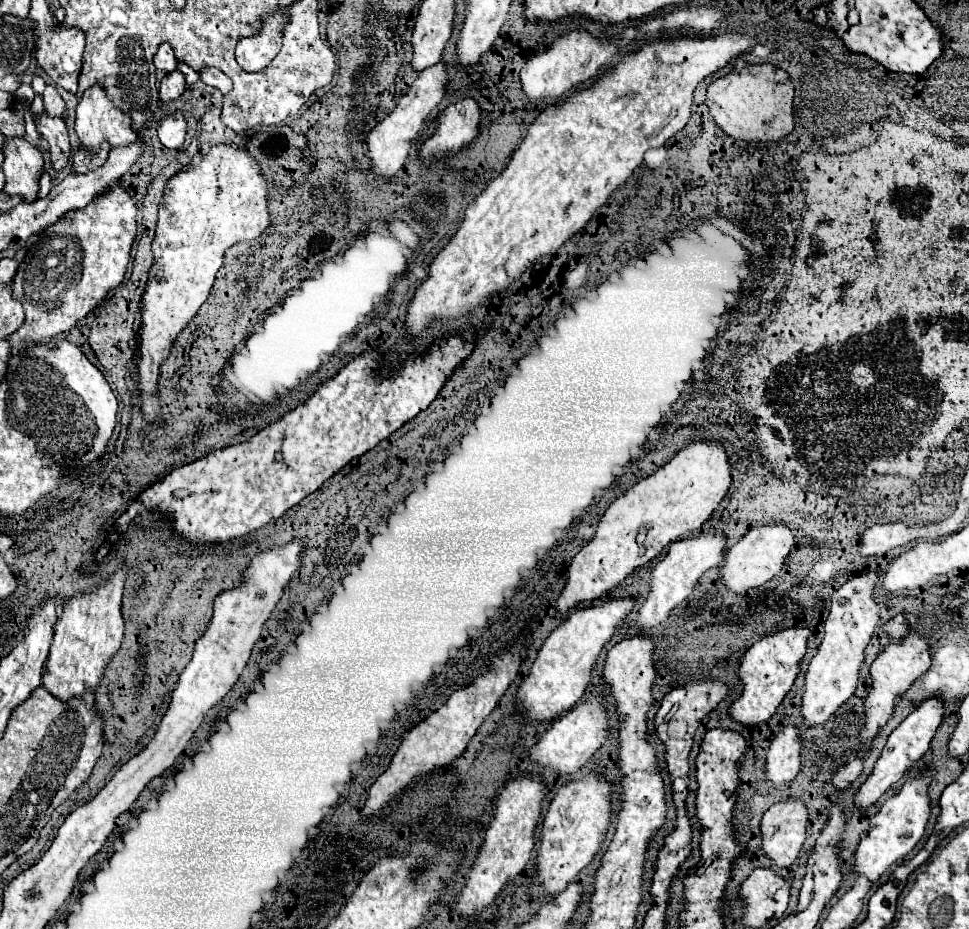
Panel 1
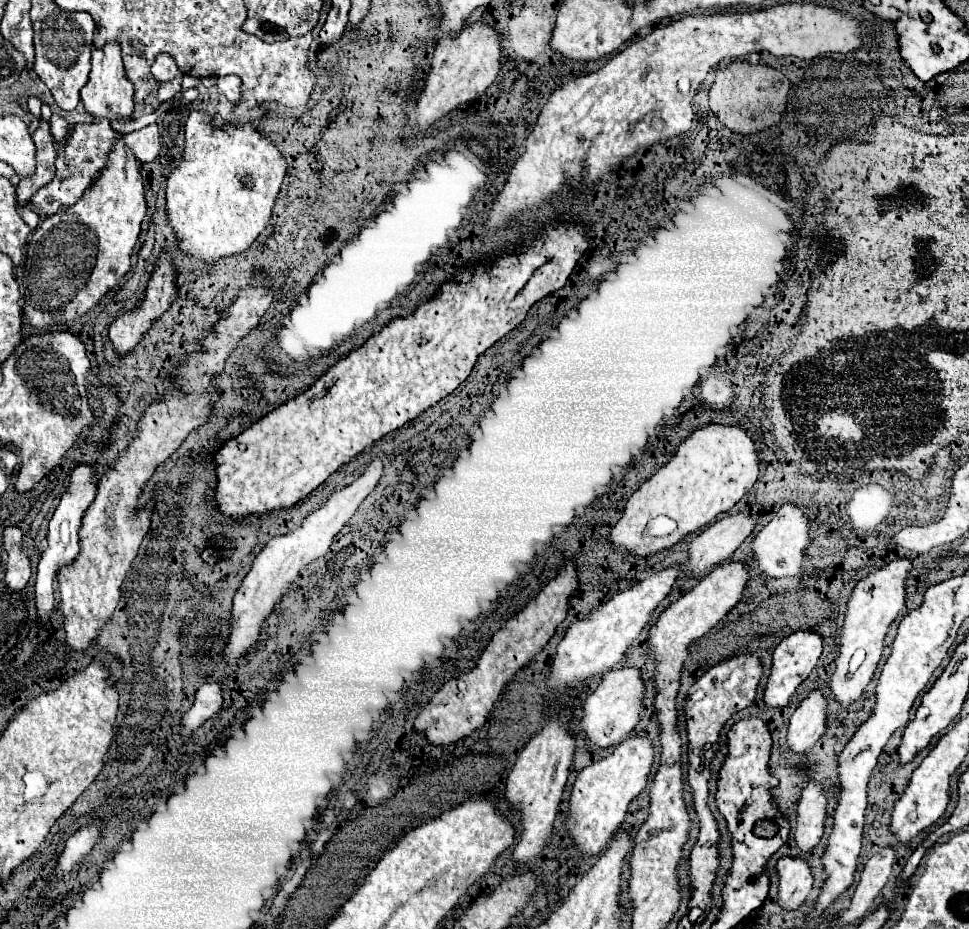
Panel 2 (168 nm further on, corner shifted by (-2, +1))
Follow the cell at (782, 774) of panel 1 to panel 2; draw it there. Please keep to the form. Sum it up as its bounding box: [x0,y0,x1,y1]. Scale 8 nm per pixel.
[786,691,826,755]

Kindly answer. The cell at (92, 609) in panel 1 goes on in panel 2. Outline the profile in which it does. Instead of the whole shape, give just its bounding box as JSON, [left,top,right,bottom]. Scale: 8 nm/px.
[58,275,274,653]

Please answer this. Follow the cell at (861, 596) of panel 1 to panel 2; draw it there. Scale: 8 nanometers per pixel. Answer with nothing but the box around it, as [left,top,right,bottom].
[828,559,910,707]

